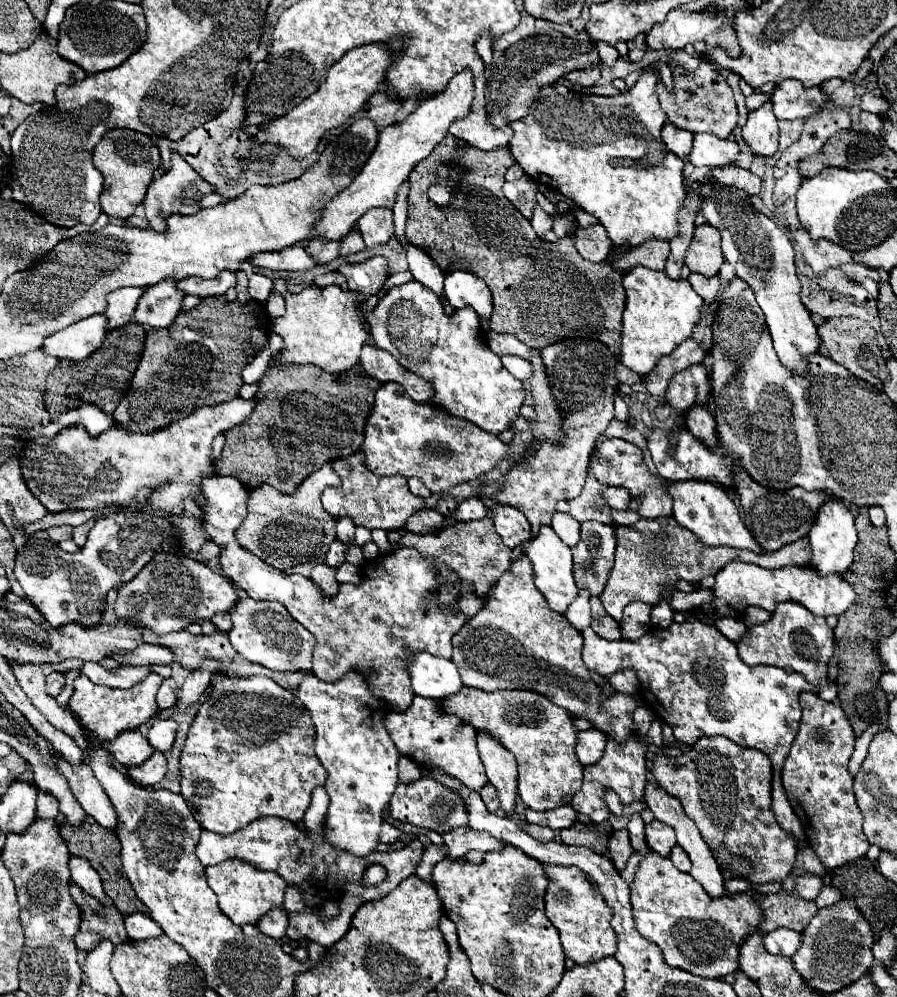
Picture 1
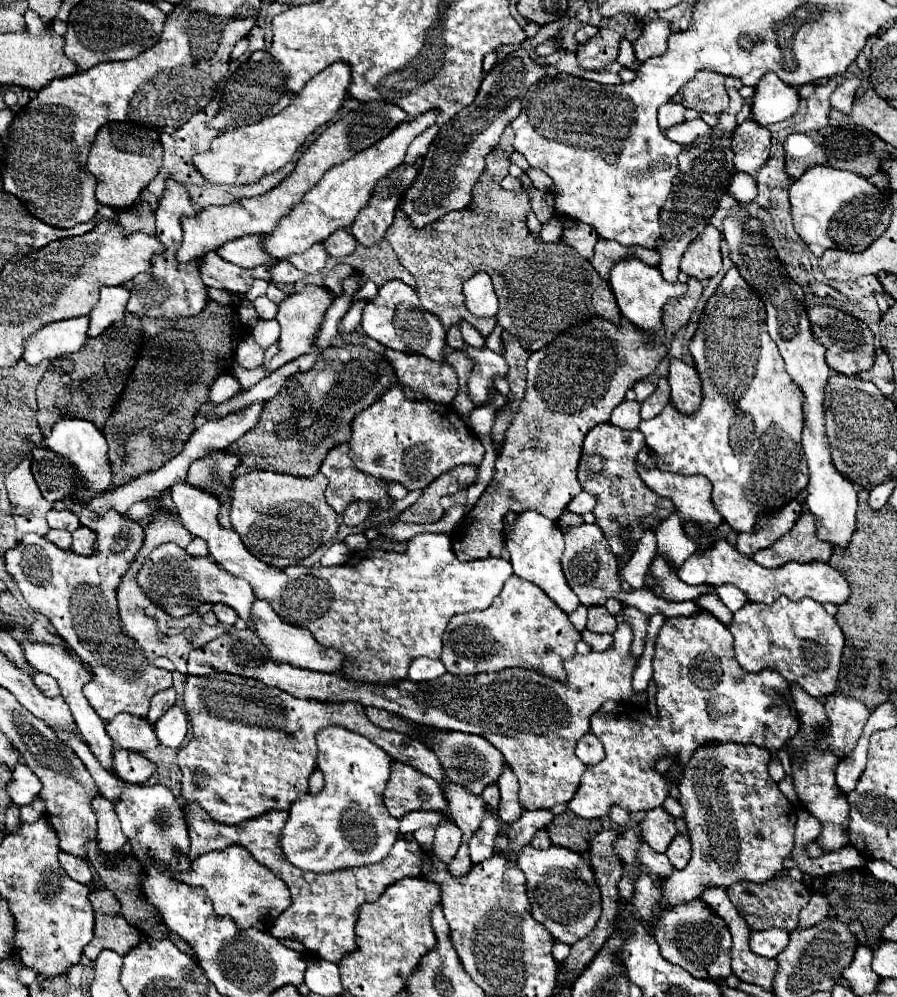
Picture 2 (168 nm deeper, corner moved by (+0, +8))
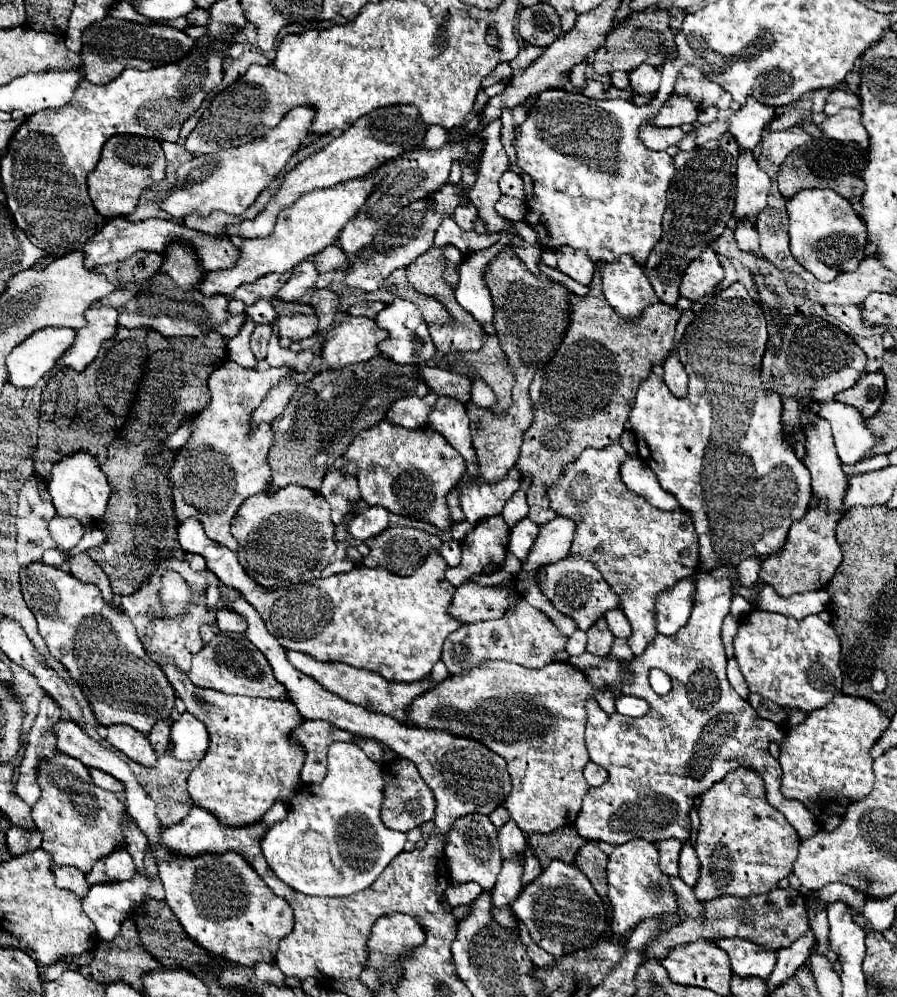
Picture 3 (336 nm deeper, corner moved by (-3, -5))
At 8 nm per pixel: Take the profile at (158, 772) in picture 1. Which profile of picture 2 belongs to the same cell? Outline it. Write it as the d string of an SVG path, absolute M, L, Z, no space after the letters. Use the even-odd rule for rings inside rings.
M116 749L112 753L112 773L118 775L122 781L126 783L146 783L148 777L152 777L152 773L156 771L154 763L144 759L138 753L126 751L126 749Z

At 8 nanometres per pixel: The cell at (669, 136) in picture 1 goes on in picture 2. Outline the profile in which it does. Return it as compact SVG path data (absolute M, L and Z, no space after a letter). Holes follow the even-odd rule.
M668 101L664 103L660 109L658 109L658 123L660 123L660 129L668 129L668 127L674 127L676 123L682 123L684 121L684 105L682 103L674 103L674 101Z

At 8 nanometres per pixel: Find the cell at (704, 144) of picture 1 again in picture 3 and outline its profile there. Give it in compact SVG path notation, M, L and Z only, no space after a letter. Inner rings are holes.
M645 124L641 128L641 140L649 150L667 150L669 146L679 146L687 134L681 128L659 128Z

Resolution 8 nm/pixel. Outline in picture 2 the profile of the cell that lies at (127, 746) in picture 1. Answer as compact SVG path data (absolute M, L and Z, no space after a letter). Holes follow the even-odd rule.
M118 713L112 721L106 721L106 733L120 747L136 753L154 749L160 743L152 725L146 723L146 719L130 713Z

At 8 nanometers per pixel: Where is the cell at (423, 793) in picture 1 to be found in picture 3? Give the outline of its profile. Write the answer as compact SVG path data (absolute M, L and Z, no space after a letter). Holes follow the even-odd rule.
M397 758L393 762L387 762L383 766L383 776L385 776L385 802L381 808L381 820L387 828L399 830L399 832L409 832L435 816L435 796L431 788L423 782L419 776L415 764L407 758Z

